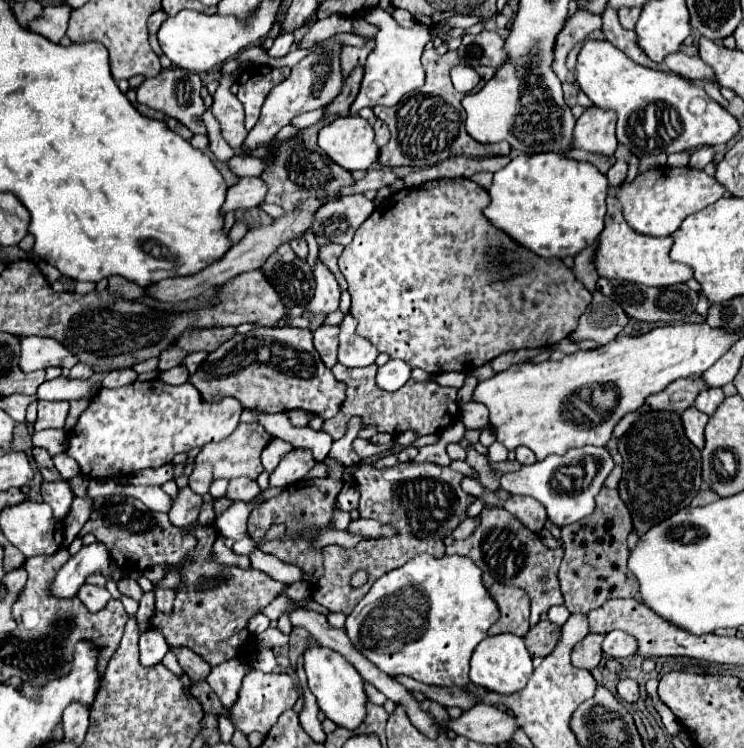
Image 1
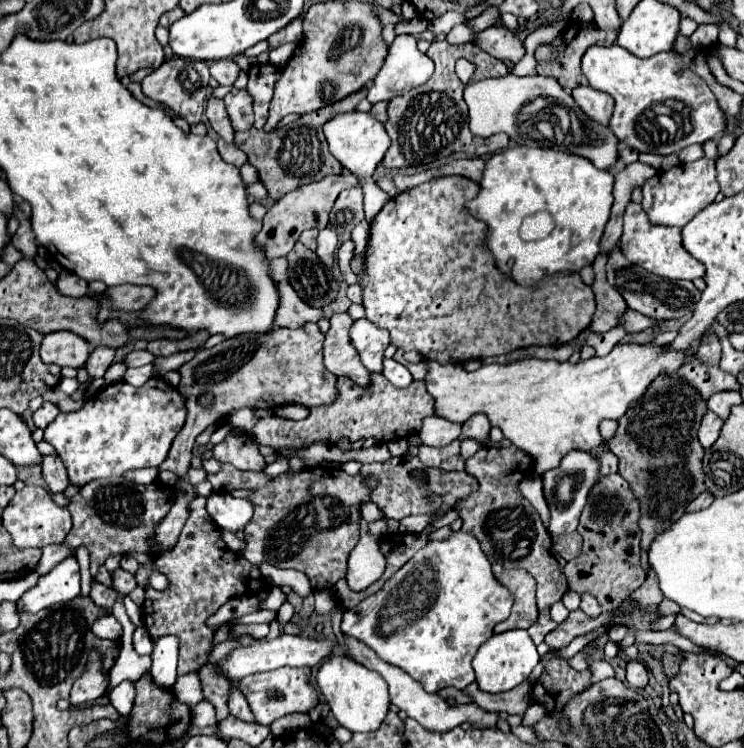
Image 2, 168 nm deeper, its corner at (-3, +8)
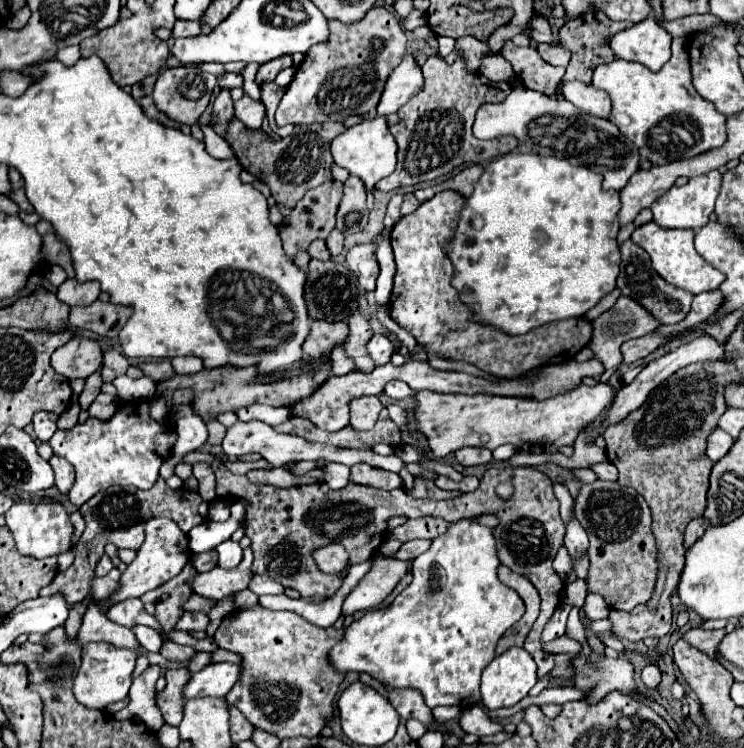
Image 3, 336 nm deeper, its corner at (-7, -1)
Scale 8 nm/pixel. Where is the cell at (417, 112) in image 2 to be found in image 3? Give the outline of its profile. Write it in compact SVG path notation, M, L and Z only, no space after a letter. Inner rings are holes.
M457 52L453 64L447 64L441 56L429 56L429 60L423 64L423 76L425 88L397 112L399 124L391 126L391 134L395 136L399 152L395 172L377 184L377 188L383 192L401 186L415 186L419 182L433 182L453 172L461 164L471 162L473 148L477 146L485 154L485 162L509 154L517 146L517 140L511 136L479 142L471 134L475 110L479 104L503 100L511 92L509 82L491 82L479 72L469 72L463 60L463 52Z

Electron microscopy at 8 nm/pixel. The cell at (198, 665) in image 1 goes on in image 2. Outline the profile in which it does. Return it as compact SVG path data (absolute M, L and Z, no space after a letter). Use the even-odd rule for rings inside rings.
M205 665L199 669L199 677L203 683L203 695L205 699L215 707L217 711L217 721L223 721L229 717L229 707L227 707L227 699L231 693L231 685L229 681L225 681L223 677L217 677L213 671L215 665Z

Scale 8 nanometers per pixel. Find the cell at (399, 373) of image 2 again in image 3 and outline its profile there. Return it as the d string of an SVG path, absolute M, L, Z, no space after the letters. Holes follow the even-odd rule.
M391 380L391 382L385 386L383 392L385 392L391 400L403 400L403 398L407 398L407 396L413 394L413 390L411 390L405 382L399 382L399 380Z

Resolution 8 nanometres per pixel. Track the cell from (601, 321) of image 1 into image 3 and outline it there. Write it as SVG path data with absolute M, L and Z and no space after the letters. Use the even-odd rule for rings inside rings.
M717 290L701 292L701 294L697 294L697 296L693 298L693 308L691 308L691 312L687 314L687 318L685 318L683 322L673 324L673 326L663 326L663 324L661 324L655 332L661 334L661 336L667 336L667 338L677 336L677 334L683 334L685 330L689 330L689 328L693 328L693 326L699 326L699 324L703 324L707 318L711 318L711 316L717 312L721 300L723 300L723 296L721 296L721 292L717 292Z

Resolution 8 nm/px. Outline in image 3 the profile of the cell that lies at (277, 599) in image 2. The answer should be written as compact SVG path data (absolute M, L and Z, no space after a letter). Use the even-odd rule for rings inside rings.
M185 612L183 620L179 620L179 630L207 630L209 616L203 612Z

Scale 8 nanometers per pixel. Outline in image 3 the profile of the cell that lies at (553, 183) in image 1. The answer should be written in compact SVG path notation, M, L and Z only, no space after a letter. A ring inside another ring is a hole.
M507 154L485 168L461 210L455 240L445 246L457 270L453 286L461 292L469 288L465 304L473 306L475 320L495 324L495 328L503 328L503 332L525 334L551 320L583 316L615 288L621 260L615 240L619 232L617 212L621 202L619 192L603 190L601 182L603 176L585 166L571 166L563 158L543 158L537 154ZM475 214L483 218L481 230L471 226L471 218ZM539 228L545 232L547 240L535 238Z

